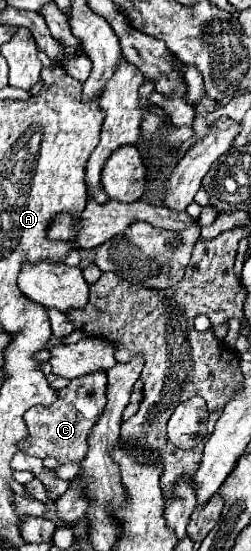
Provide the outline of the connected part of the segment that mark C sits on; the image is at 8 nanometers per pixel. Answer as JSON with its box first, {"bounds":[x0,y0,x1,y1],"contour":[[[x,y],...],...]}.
{"bounds":[19,374,107,464],"contour":[[[87,374],[83,378],[73,378],[69,386],[59,390],[59,400],[51,406],[35,406],[27,410],[25,422],[29,428],[29,438],[23,440],[19,446],[23,452],[39,458],[55,456],[61,460],[61,464],[71,460],[81,460],[87,454],[87,438],[91,428],[95,426],[97,418],[103,414],[103,408],[107,404],[105,398],[105,386],[107,386],[107,374]]]}

